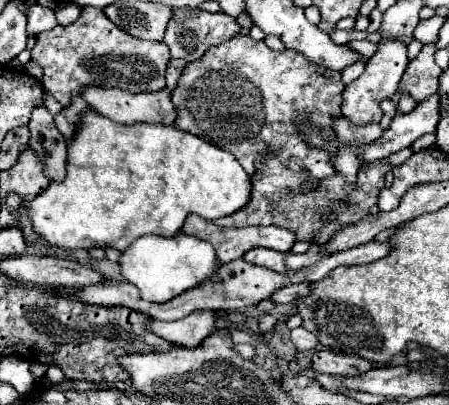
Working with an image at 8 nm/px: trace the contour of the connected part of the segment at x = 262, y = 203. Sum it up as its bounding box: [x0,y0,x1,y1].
[213,156,391,244]

